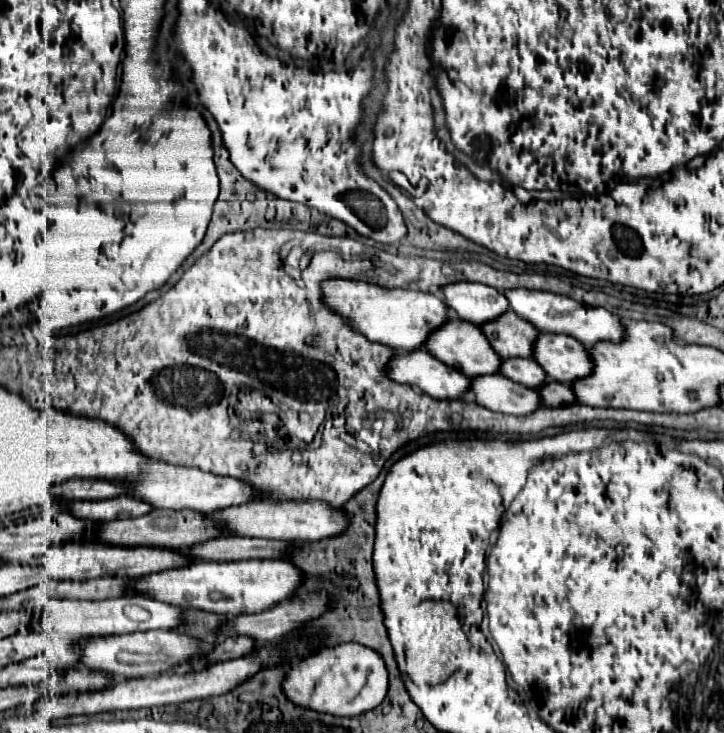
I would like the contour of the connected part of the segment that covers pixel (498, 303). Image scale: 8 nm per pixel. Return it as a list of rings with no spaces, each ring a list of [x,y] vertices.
[[[456,282],[444,288],[446,306],[462,320],[482,326],[508,312],[510,304],[502,292],[478,282]]]

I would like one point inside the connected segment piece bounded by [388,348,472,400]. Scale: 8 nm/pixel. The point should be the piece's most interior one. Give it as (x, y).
(419, 367)

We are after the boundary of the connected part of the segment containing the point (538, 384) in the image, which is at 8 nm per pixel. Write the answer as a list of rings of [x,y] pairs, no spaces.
[[[532,358],[502,360],[502,374],[506,374],[506,378],[520,382],[524,386],[530,386],[530,388],[542,388],[548,382],[542,366],[538,366]]]

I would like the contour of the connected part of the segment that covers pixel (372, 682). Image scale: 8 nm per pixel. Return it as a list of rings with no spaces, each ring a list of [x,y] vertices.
[[[346,642],[334,648],[322,648],[320,652],[294,664],[282,682],[282,692],[296,706],[306,706],[324,714],[358,716],[366,710],[378,708],[388,690],[388,670],[382,656],[374,654],[372,648]]]

